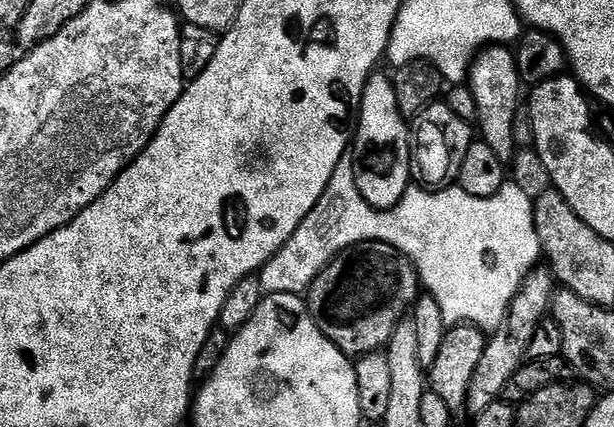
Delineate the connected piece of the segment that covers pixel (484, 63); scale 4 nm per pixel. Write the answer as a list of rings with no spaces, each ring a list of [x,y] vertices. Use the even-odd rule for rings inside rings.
[[[506,46],[483,48],[470,66],[468,86],[472,90],[472,98],[476,98],[478,110],[476,128],[480,138],[495,152],[496,158],[500,158],[502,164],[509,165],[514,159],[515,152],[519,151],[514,131],[516,130],[516,114],[520,110],[518,99],[524,91],[514,52]]]

